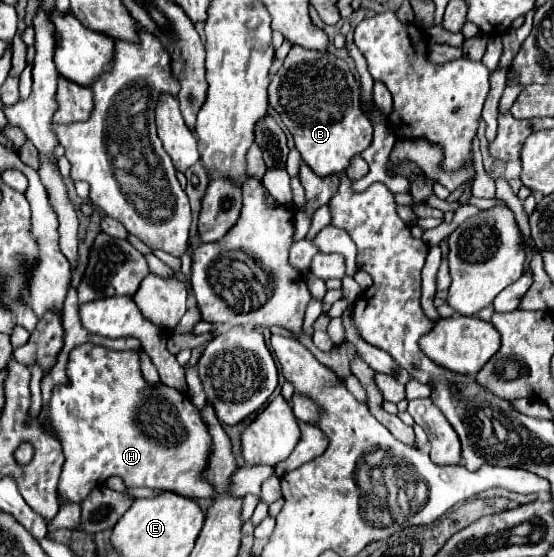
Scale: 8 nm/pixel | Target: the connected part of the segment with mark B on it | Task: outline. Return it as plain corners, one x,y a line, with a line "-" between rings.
293,46
269,84
269,104
279,112
283,124
295,138
303,162
317,176
341,174
351,158
371,146
373,128
365,118
359,100
359,82
345,60
329,52
303,50

